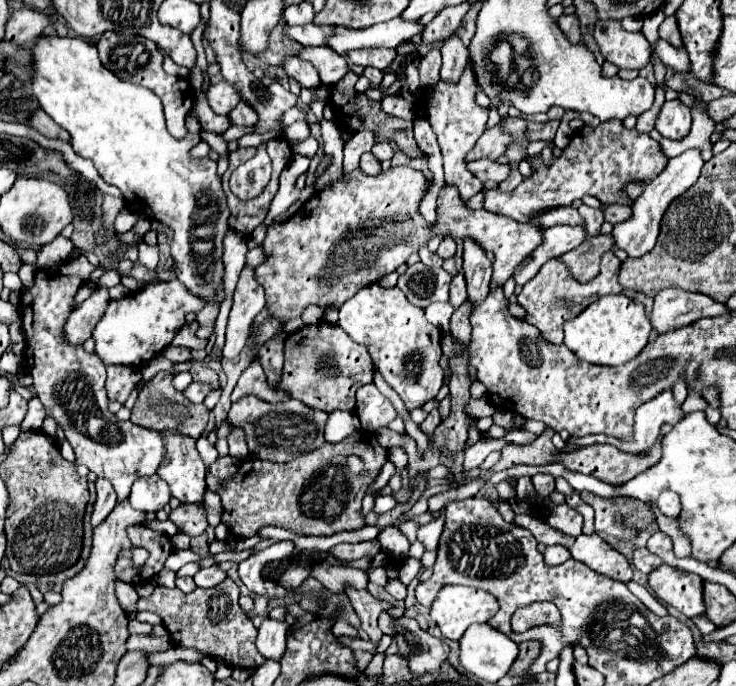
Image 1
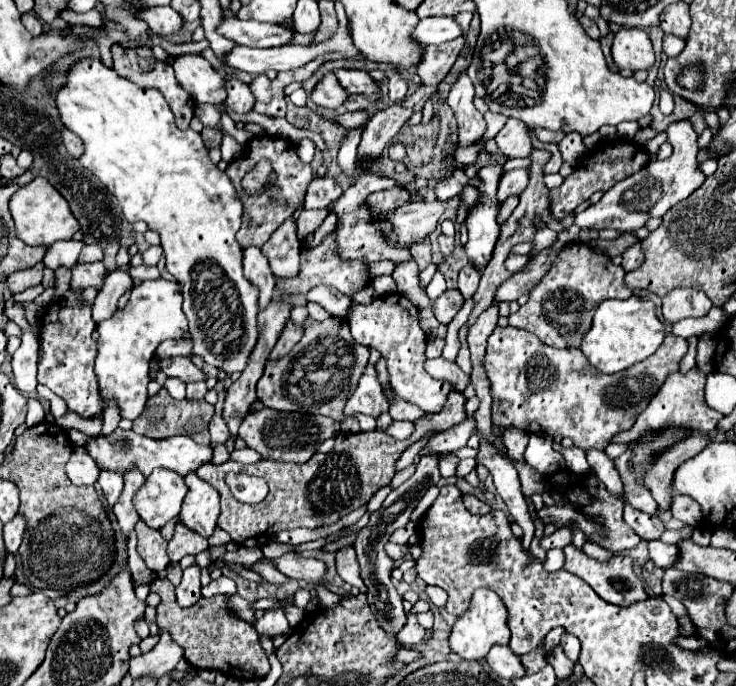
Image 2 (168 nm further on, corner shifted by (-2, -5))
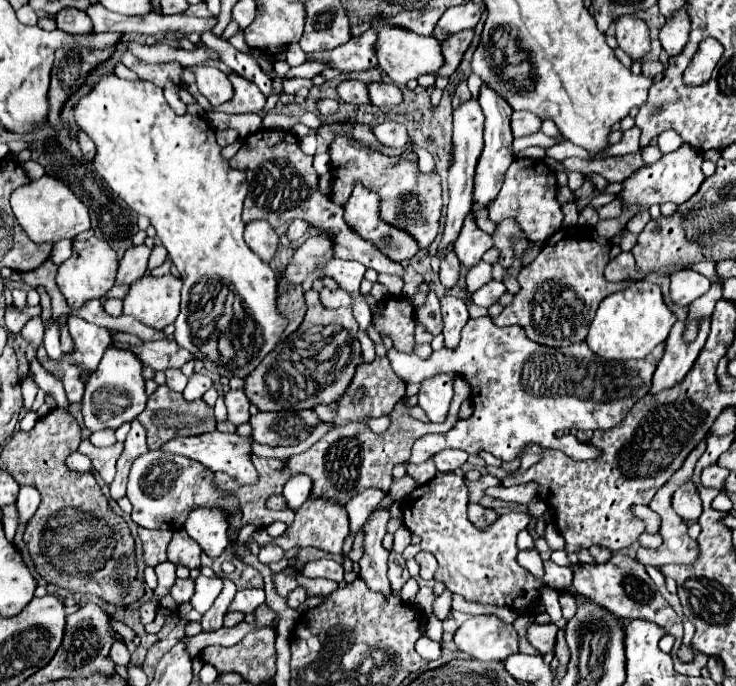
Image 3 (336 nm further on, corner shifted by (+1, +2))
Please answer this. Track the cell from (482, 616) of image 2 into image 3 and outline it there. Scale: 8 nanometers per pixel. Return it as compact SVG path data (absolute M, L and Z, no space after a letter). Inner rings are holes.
M470 616L454 634L456 646L470 654L476 660L498 660L504 662L508 656L518 654L518 632L514 630L512 624L504 624L496 616Z

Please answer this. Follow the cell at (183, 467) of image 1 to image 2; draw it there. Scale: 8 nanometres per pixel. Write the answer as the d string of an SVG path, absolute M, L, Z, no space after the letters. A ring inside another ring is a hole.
M195 473L185 475L185 485L189 487L189 491L183 499L179 521L189 529L195 529L203 537L209 537L219 517L219 493Z

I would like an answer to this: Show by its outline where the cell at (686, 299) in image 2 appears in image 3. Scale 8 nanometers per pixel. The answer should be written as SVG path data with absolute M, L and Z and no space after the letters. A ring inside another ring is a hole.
M682 268L672 274L670 294L678 306L692 304L696 298L706 294L708 288L710 288L710 280L690 268Z

